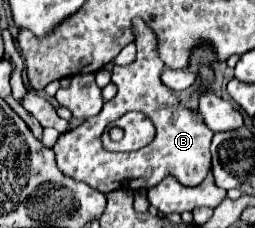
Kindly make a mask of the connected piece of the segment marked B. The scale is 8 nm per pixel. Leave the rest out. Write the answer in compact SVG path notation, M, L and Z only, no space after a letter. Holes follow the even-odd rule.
M141 18L133 20L133 36L137 46L135 60L127 66L115 66L111 70L111 82L117 86L115 98L103 106L99 116L83 120L83 124L65 132L57 140L53 148L57 166L65 176L71 176L73 180L81 180L103 194L121 188L149 190L161 184L161 180L167 176L173 176L183 186L195 186L203 182L203 178L209 174L211 168L209 144L213 140L213 132L209 132L209 128L201 124L201 118L191 108L183 106L179 98L161 82L161 72L165 64L161 62L157 52L157 36L145 24L145 20ZM129 110L141 110L153 120L157 128L157 136L153 144L141 148L139 152L129 152L129 154L105 150L101 144L101 134L113 120L127 114Z

